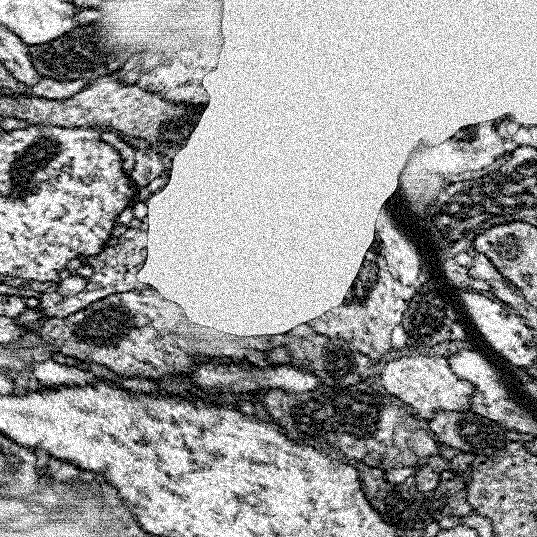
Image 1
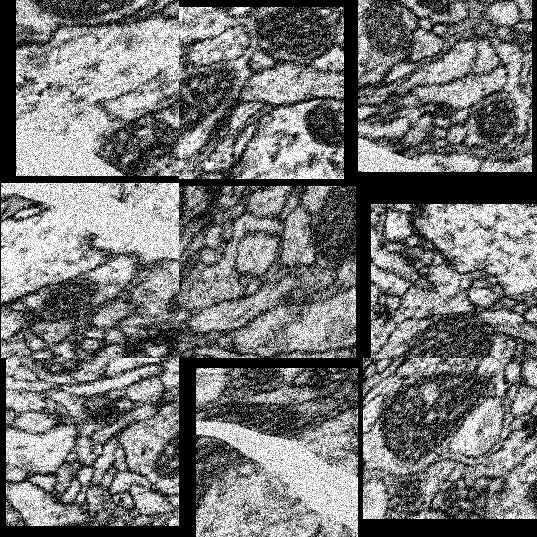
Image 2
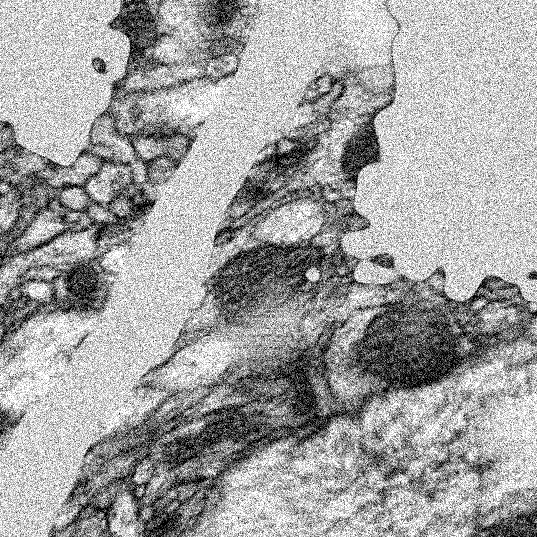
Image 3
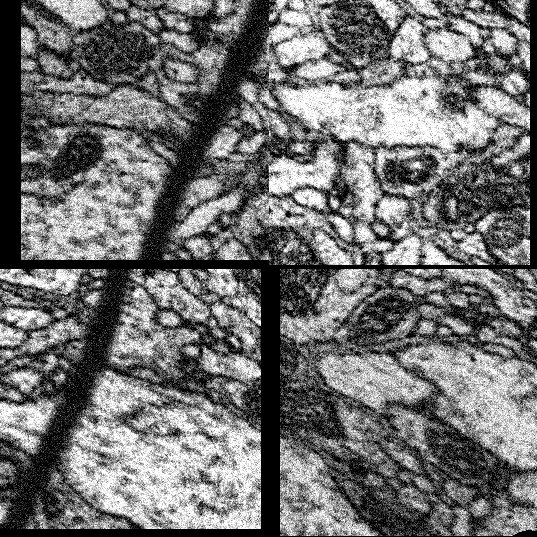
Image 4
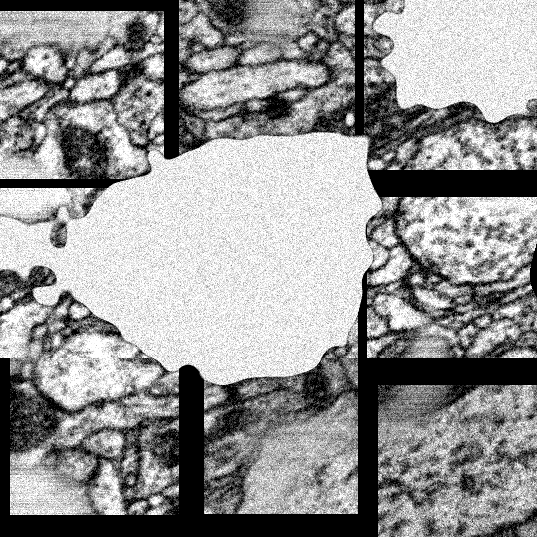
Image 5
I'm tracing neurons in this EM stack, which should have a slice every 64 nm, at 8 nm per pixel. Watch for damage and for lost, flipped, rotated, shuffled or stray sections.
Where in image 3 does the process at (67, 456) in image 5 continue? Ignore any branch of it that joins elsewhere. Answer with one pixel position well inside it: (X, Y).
(105, 497)

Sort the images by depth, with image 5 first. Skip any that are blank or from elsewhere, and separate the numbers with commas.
5, 3, 2, 4, 1

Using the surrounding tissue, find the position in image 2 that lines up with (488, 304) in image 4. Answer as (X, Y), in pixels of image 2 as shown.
(412, 114)

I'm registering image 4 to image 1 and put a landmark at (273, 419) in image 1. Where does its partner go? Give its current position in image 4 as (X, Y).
(233, 405)

